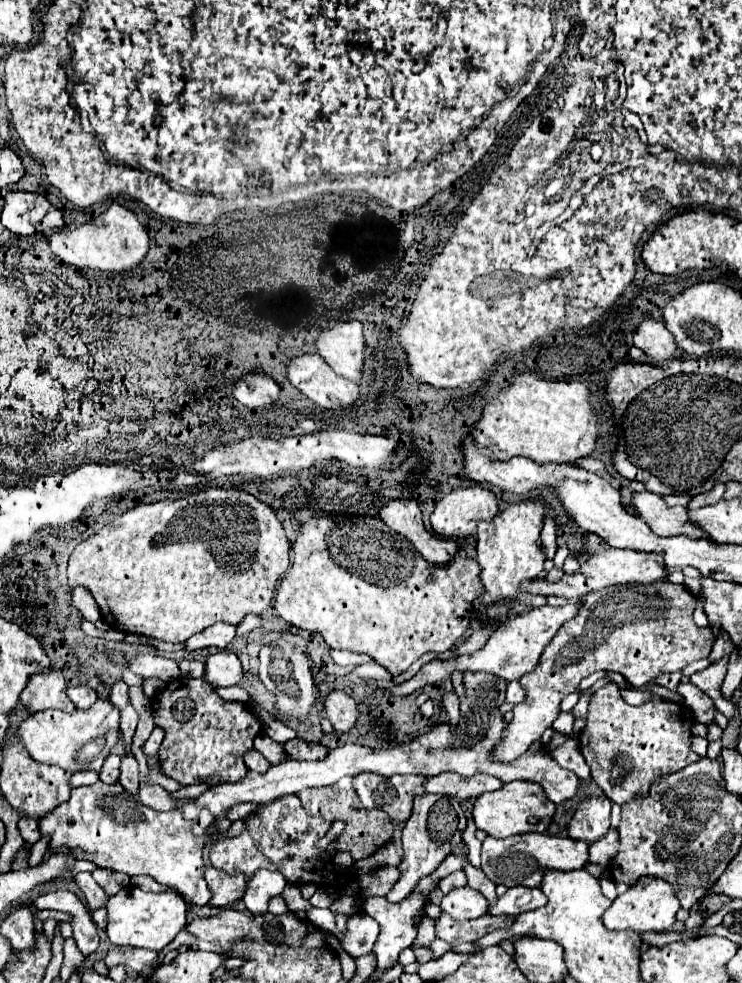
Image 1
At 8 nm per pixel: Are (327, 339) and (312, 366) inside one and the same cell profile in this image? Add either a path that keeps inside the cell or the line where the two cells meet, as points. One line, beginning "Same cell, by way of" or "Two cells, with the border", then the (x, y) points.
Two cells, with the border (316, 353), (318, 356), (321, 356), (321, 359), (338, 376), (343, 376), (357, 383)

